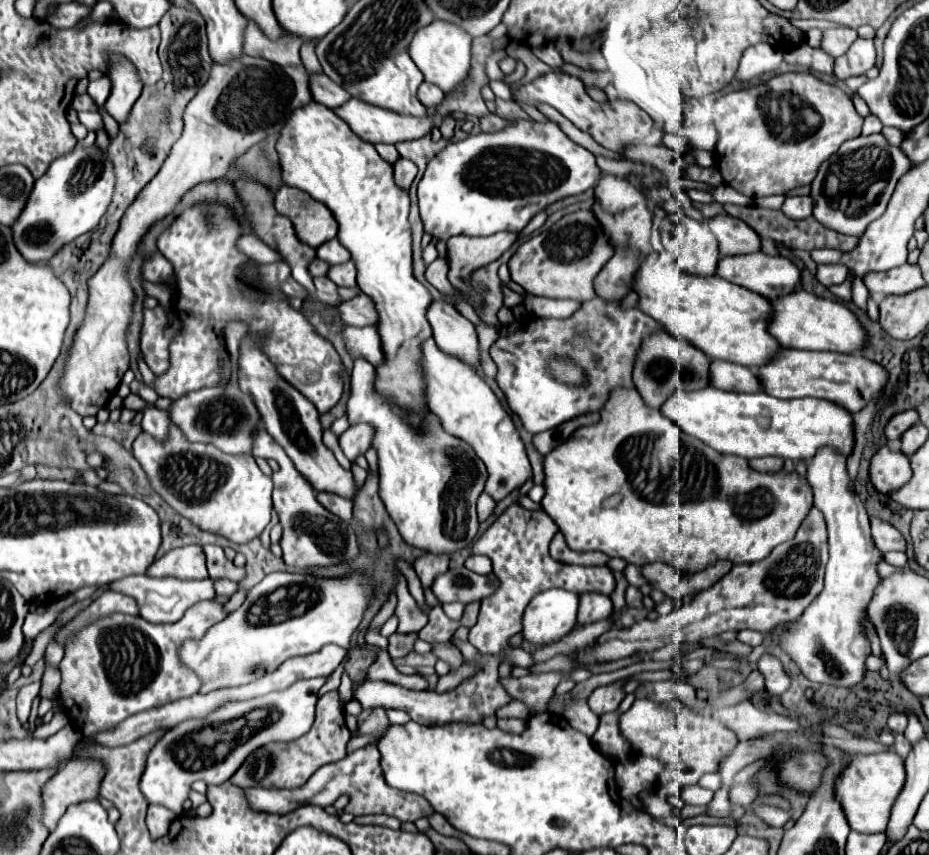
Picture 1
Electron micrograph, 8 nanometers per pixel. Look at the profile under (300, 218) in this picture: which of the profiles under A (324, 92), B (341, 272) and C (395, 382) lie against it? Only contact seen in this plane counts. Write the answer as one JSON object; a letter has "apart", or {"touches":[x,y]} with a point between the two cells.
{"A":"apart","B":"apart","C":{"touches":[318,201]}}

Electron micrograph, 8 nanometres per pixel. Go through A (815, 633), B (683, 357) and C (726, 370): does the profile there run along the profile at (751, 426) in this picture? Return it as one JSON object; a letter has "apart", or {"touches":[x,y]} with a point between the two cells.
{"A":{"touches":[831,449]},"B":{"touches":[685,391]},"C":{"touches":[734,391]}}

